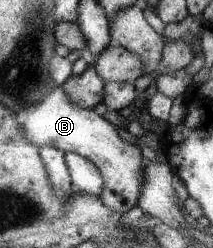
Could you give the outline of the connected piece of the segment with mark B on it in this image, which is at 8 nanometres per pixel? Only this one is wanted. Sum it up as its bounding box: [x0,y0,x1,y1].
[16,86,146,214]

